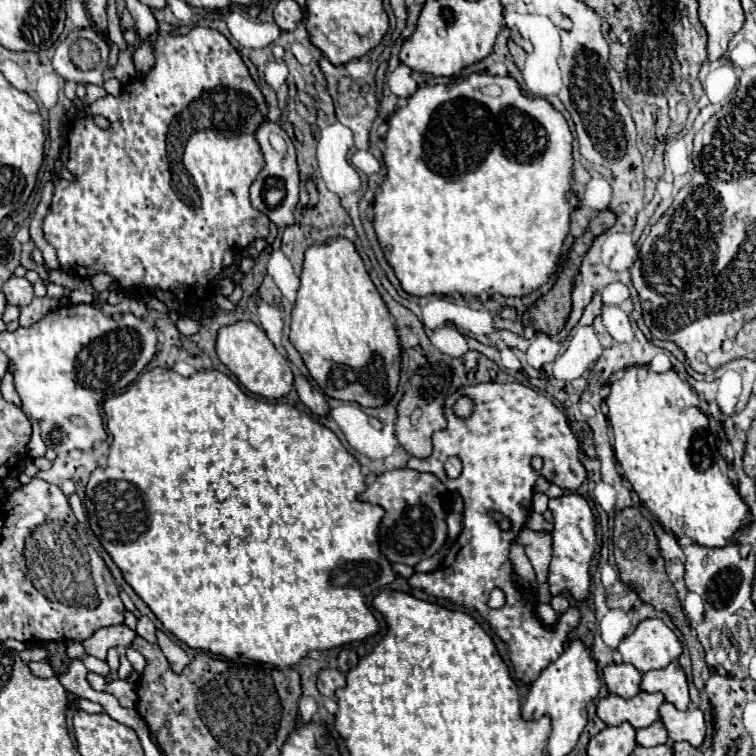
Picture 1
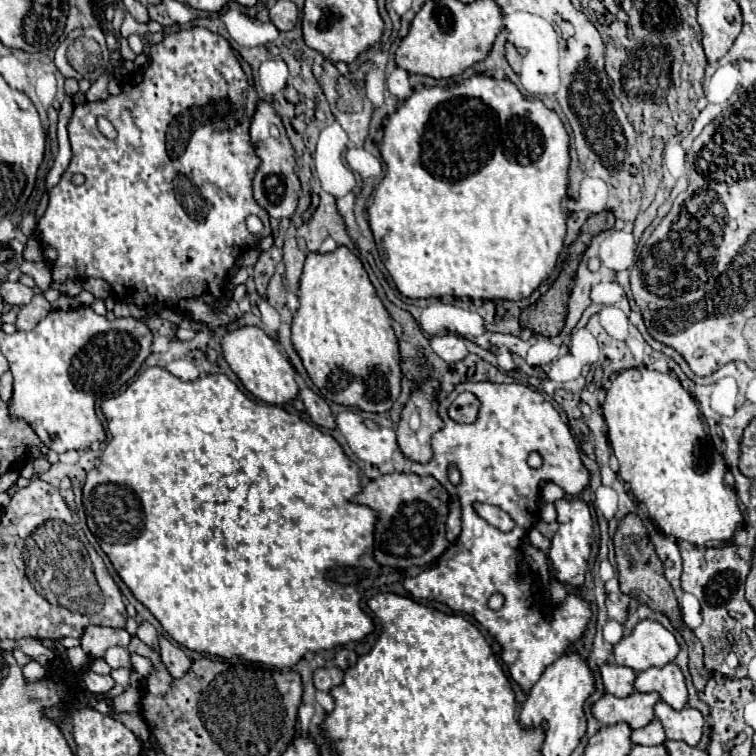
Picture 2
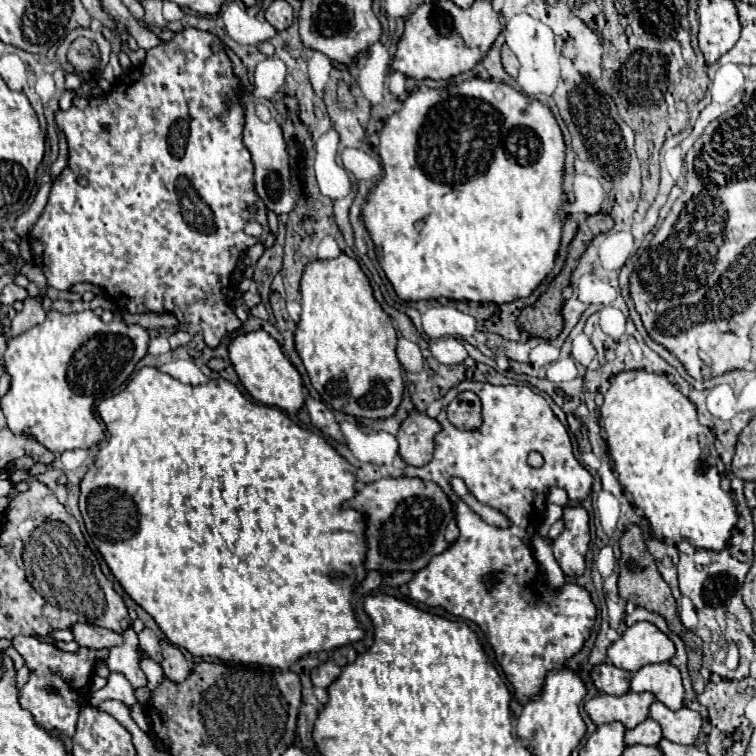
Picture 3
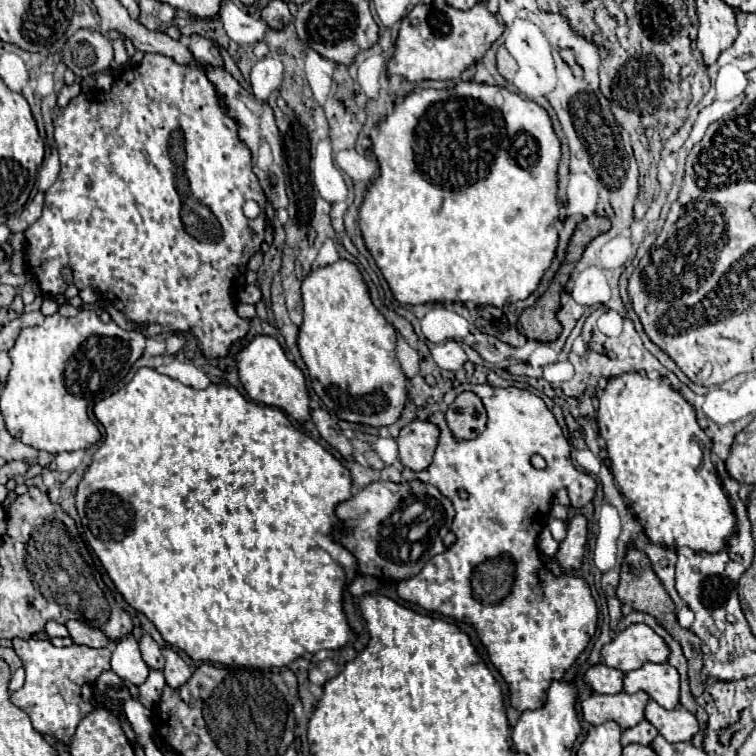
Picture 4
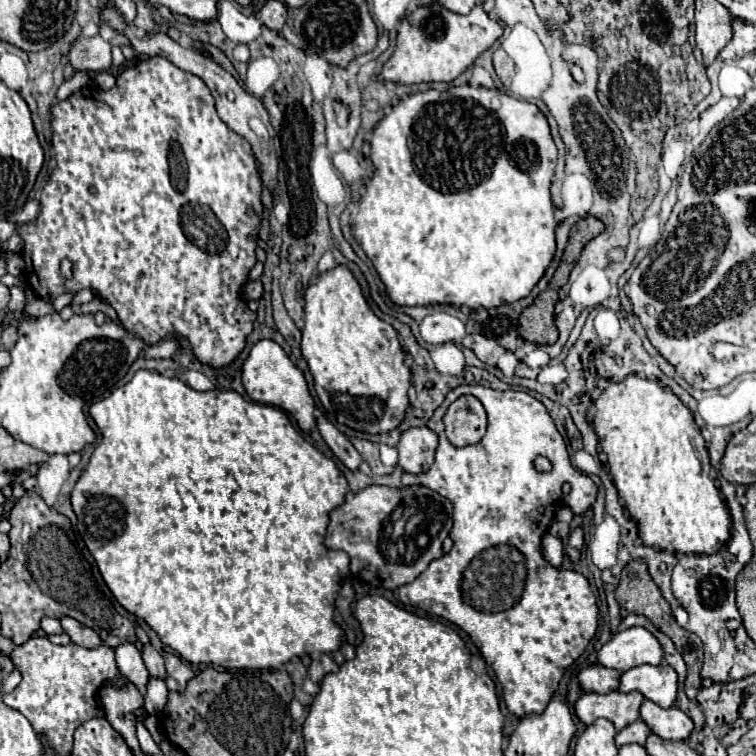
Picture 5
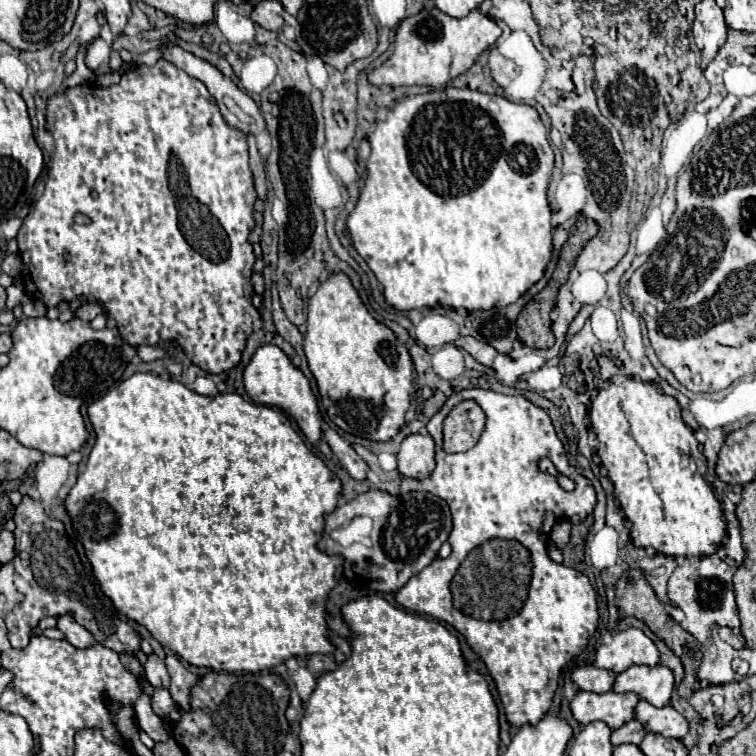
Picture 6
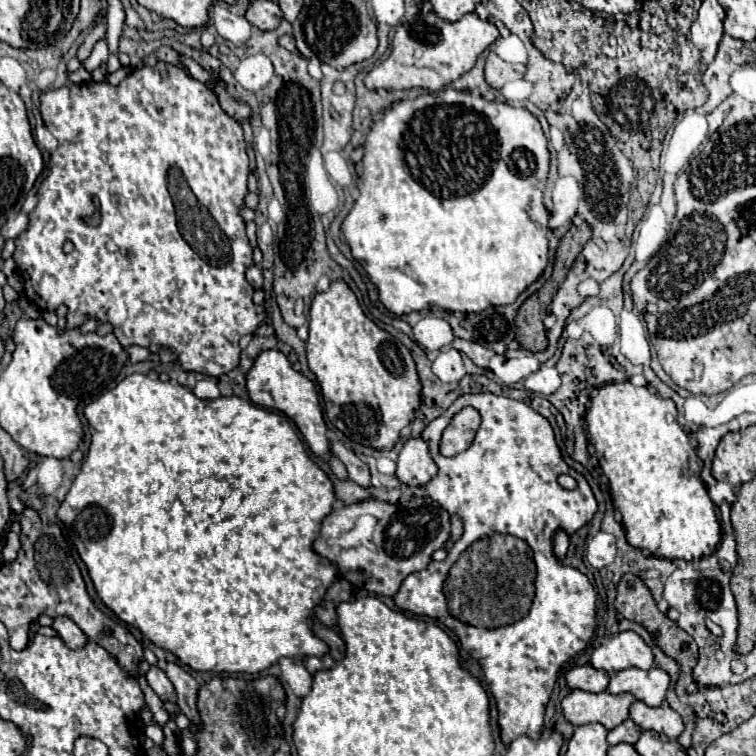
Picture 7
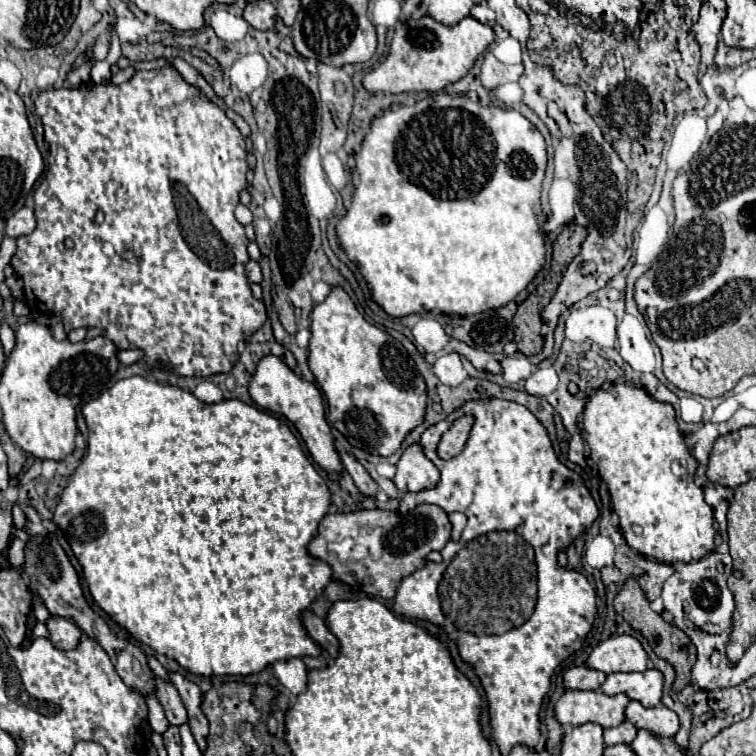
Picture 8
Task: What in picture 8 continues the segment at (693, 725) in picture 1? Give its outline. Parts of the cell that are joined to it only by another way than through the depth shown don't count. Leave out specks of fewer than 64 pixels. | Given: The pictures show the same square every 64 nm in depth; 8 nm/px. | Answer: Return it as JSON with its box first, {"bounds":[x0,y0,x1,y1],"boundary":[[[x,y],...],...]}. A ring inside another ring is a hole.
{"bounds":[624,700,680,738],"boundary":[[[630,700],[624,710],[624,716],[636,728],[646,728],[646,730],[654,732],[656,736],[672,738],[680,728],[676,712],[672,712],[664,704],[656,704],[654,708],[644,708],[640,702]]]}

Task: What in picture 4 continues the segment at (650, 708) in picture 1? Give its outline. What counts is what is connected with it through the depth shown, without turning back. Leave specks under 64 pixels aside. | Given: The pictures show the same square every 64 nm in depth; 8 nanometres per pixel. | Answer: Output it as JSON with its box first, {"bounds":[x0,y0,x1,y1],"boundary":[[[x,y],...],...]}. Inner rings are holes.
{"bounds":[582,692,648,730],"boundary":[[[646,692],[636,694],[590,694],[582,700],[582,716],[588,724],[602,724],[606,720],[614,720],[622,730],[636,726],[644,718],[644,706],[648,702]]]}

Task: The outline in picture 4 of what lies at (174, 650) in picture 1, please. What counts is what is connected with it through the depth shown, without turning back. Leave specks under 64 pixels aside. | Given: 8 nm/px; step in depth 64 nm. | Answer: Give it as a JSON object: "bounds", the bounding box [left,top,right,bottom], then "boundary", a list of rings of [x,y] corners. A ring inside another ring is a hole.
{"bounds":[162,648,192,688],"boundary":[[[164,648],[162,654],[164,654],[164,658],[166,658],[166,666],[164,666],[166,684],[168,684],[170,688],[180,688],[180,686],[186,684],[188,678],[192,676],[192,668],[190,668],[172,648]]]}

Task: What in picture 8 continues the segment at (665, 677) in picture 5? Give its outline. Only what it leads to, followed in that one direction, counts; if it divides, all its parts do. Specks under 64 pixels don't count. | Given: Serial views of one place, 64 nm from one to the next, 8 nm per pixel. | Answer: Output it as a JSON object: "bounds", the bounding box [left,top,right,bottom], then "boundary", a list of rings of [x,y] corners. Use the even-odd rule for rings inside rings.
{"bounds":[602,668,664,706],"boundary":[[[648,668],[644,672],[626,672],[626,674],[608,674],[602,684],[604,694],[626,694],[630,700],[640,702],[642,706],[656,706],[662,698],[664,676]]]}

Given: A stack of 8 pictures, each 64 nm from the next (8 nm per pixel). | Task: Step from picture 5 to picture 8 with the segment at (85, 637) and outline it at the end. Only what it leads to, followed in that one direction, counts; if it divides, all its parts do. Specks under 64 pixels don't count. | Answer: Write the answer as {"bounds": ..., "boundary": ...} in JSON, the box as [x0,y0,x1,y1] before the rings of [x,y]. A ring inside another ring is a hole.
{"bounds":[46,616,80,650],"boundary":[[[50,616],[46,622],[46,628],[50,632],[48,640],[52,642],[54,648],[58,648],[58,650],[76,648],[78,640],[80,640],[80,630],[74,622],[70,622],[62,616]]]}

